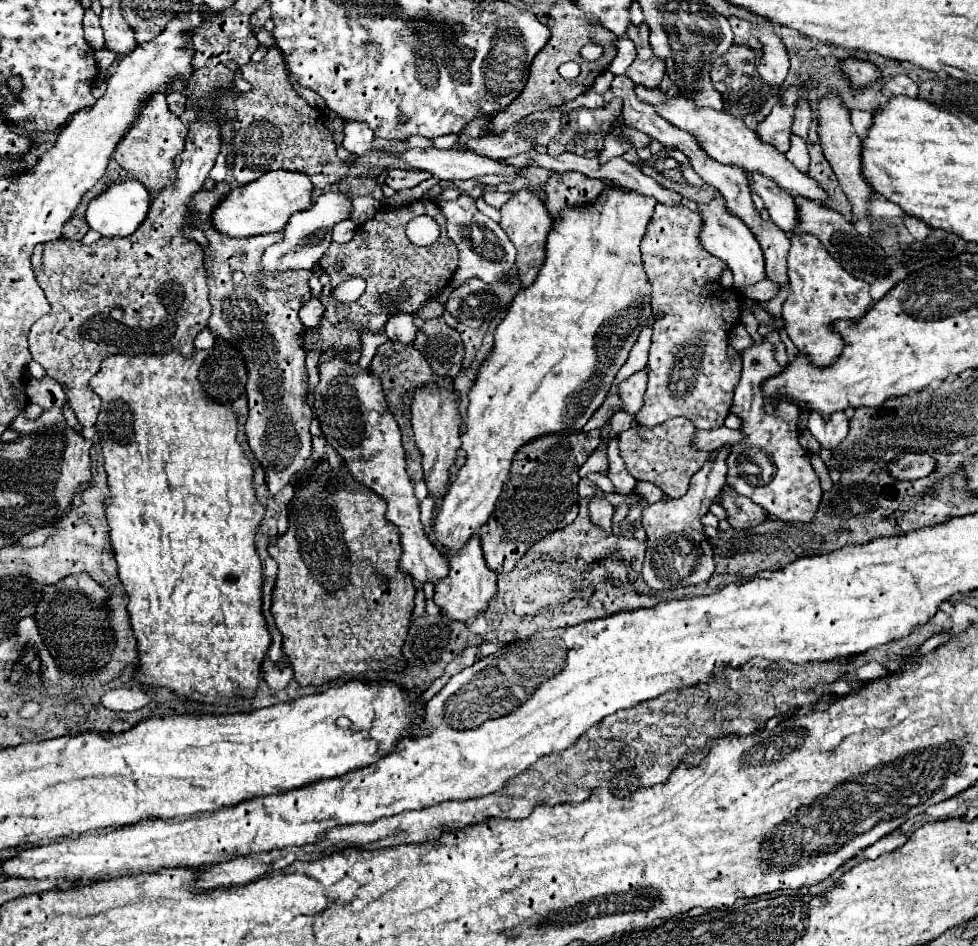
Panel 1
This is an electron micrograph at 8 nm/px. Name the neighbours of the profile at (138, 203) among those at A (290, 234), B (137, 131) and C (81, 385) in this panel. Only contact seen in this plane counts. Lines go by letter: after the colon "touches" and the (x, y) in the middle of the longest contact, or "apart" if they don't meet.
A: apart
B: touches (141, 182)
C: touches (134, 230)

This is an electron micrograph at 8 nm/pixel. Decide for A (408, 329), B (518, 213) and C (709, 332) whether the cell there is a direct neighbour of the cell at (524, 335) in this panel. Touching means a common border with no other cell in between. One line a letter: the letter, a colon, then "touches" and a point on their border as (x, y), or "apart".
A: apart
B: touches (544, 256)
C: touches (642, 261)

